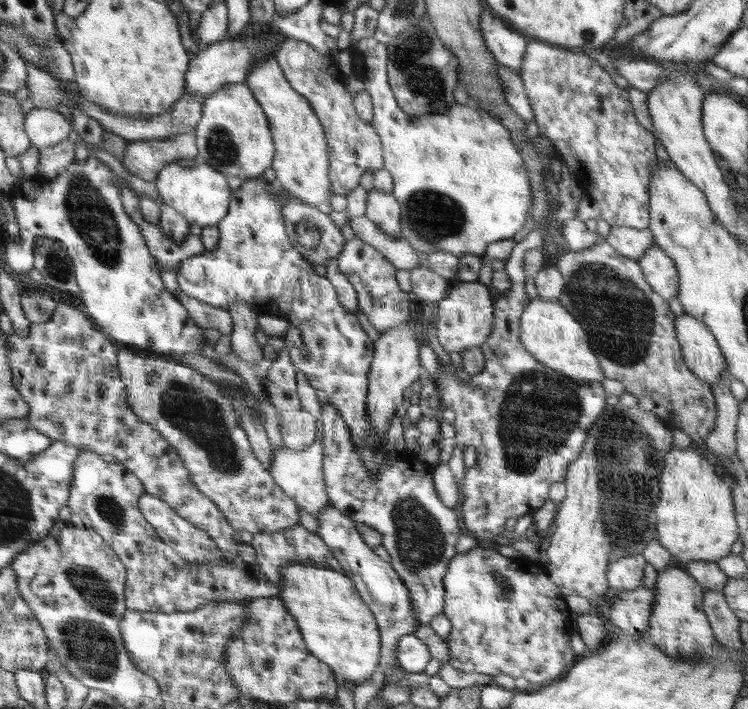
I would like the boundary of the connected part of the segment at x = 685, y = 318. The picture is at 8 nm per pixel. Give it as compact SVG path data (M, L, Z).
M686 313L676 317L674 328L684 364L698 379L714 387L727 368L716 337L704 322Z

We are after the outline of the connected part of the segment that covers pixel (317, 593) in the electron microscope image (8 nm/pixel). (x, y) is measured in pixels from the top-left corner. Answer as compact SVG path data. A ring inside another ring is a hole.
M294 559L294 563L280 567L278 595L284 602L284 608L294 616L308 652L332 670L337 682L353 681L358 685L370 679L378 670L381 645L376 619L358 594L354 582L346 575L340 574L328 564L314 563L310 559L306 561Z

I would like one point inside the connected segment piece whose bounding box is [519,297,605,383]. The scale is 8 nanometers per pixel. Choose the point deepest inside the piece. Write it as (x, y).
(550, 333)

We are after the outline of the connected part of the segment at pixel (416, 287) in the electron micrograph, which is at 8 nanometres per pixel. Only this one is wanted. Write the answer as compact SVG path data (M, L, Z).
M427 266L414 267L410 271L412 296L419 302L439 303L450 290L450 280L436 274Z

